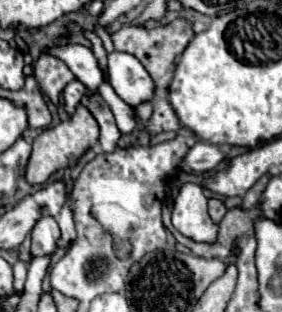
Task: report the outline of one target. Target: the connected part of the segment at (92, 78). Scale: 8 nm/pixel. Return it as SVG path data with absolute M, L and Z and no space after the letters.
M60 43L46 49L46 53L62 59L68 69L76 75L76 79L86 85L86 89L96 91L104 83L104 71L100 69L98 59L94 57L90 47L78 43Z

